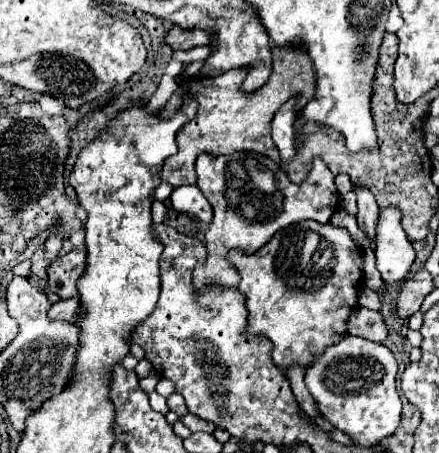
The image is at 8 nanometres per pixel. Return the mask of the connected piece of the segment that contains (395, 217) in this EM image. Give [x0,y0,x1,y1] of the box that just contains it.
[374,209,416,285]

